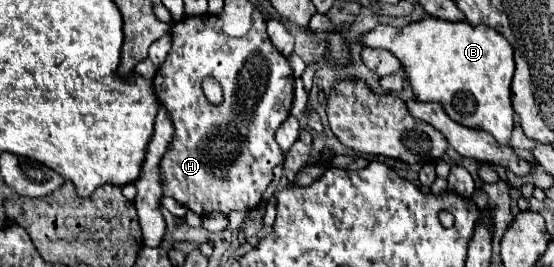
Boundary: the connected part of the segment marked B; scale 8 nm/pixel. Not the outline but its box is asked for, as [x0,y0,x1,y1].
[359,18,515,144]

